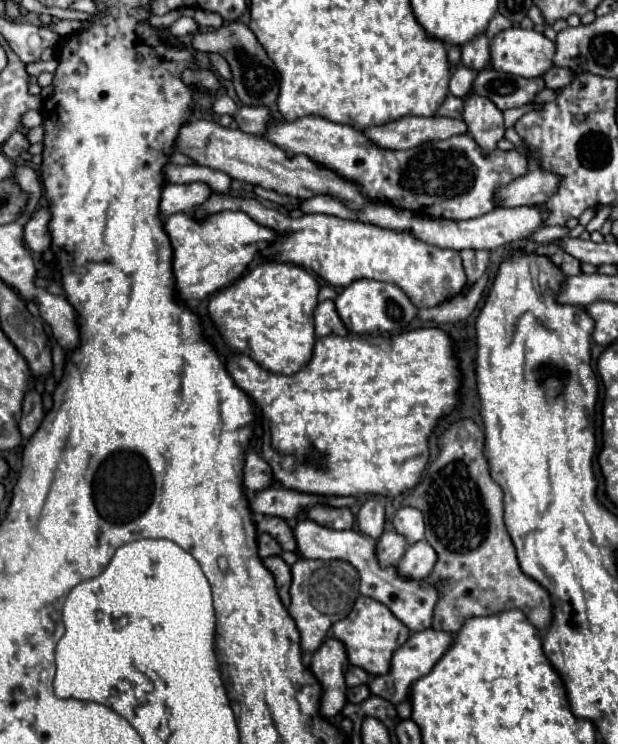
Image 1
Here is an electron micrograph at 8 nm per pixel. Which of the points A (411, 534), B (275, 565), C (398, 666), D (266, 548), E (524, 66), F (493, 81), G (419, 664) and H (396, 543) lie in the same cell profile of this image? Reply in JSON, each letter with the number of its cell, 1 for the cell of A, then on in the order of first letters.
{"A":1,"B":2,"C":3,"D":4,"E":5,"F":6,"G":3,"H":7}

